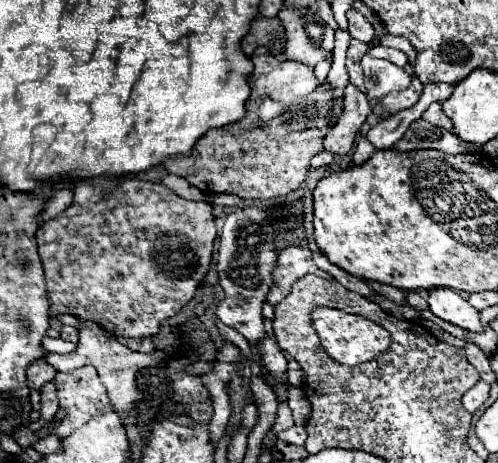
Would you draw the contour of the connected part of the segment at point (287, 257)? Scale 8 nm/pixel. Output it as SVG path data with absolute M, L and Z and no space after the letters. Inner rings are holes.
M288 246L280 252L278 262L272 270L272 278L274 278L274 286L268 292L268 302L270 304L278 304L288 290L292 288L292 284L296 280L300 280L306 274L318 274L318 276L330 276L328 272L320 270L314 260L312 260L312 250L310 248L302 248L302 246Z

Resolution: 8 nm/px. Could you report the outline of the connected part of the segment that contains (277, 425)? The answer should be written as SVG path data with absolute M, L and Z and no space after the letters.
M278 402L278 412L276 412L276 420L274 420L272 432L278 434L280 430L286 430L286 428L290 428L290 426L294 426L294 422L292 422L292 412L290 412L290 408L288 408L286 402Z

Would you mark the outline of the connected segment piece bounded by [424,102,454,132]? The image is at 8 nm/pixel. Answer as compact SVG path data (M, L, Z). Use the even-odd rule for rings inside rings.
M438 102L432 104L432 106L424 112L424 120L428 120L428 122L434 124L434 126L440 126L440 128L444 128L444 130L454 132L452 120L448 120L448 116L444 116L444 110L442 110L442 106L440 106Z

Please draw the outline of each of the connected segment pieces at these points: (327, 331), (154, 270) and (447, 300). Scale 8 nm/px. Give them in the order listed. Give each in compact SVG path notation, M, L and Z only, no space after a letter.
M316 306L312 310L312 326L320 338L322 348L328 352L328 356L346 366L356 366L356 364L374 360L376 356L384 354L392 344L388 330L384 330L384 326L380 326L364 316L352 316L348 312L344 314L338 308Z
M98 176L76 182L74 202L56 218L44 222L36 232L44 278L50 296L50 316L72 314L100 324L118 338L146 338L160 330L160 324L178 314L204 280L216 238L214 214L208 202L194 202L176 196L170 188L144 182L136 176Z
M450 288L430 290L428 306L438 318L442 318L446 322L452 322L470 332L482 332L478 310L472 308L466 302L466 298L462 298L456 290L450 290Z

